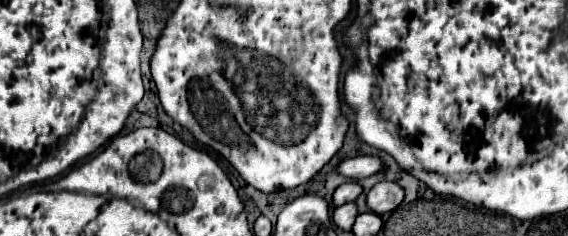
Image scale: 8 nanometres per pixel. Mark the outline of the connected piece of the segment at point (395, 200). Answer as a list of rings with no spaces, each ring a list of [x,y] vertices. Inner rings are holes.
[[[380,181],[368,193],[368,207],[370,211],[384,215],[388,211],[394,211],[402,203],[402,199],[404,199],[404,189],[398,183]]]

